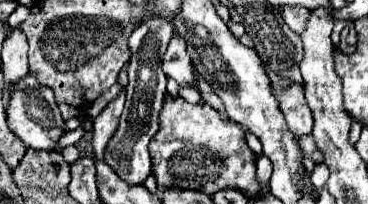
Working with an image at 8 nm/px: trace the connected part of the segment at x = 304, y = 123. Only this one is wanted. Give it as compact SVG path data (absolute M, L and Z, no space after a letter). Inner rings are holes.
M291 83L287 89L273 89L275 99L279 101L279 109L285 115L287 129L295 135L295 141L303 135L311 135L313 129L313 113L305 101L303 83Z

